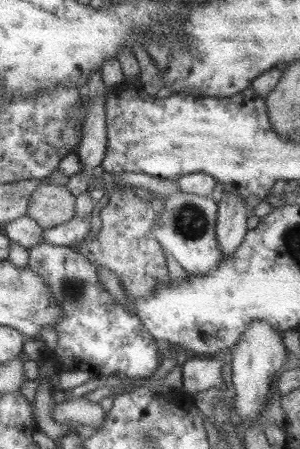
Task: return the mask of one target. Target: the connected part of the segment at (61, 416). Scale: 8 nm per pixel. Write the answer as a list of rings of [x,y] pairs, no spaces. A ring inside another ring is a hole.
[[[75,397],[71,400],[54,404],[53,421],[63,424],[67,429],[71,425],[97,426],[105,419],[106,413],[99,403],[87,401],[86,397]]]

